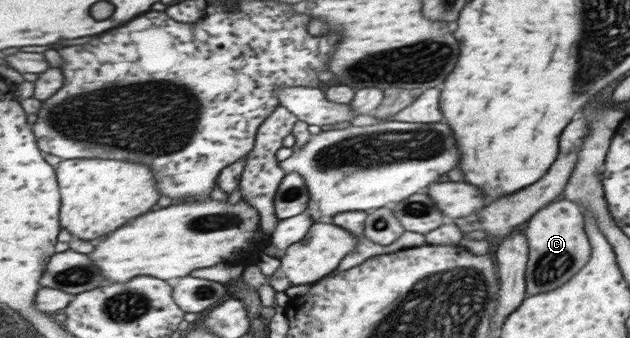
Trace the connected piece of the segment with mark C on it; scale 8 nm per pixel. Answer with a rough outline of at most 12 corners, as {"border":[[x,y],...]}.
{"border":[[558,200],[526,221],[526,292],[562,286],[590,258],[582,208]]}

